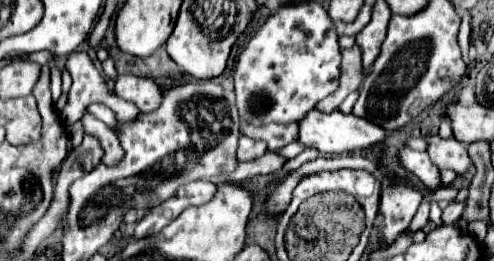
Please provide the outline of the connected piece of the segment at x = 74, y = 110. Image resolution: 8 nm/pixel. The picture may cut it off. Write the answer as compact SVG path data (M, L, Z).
M74 52L68 56L66 68L72 74L72 88L68 94L68 104L62 112L62 120L66 126L78 122L92 102L104 102L116 114L118 122L136 122L140 110L122 98L118 98L112 90L108 90L106 80L100 76L96 66L92 64L88 52Z

